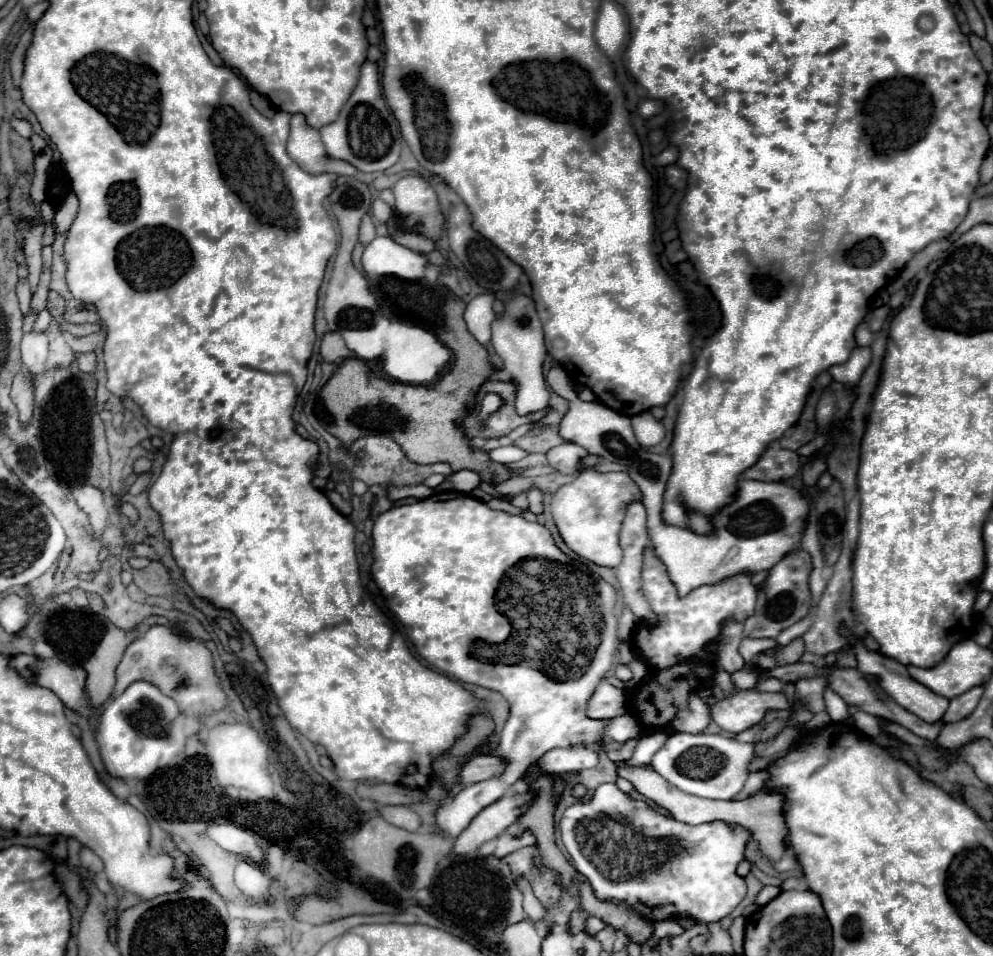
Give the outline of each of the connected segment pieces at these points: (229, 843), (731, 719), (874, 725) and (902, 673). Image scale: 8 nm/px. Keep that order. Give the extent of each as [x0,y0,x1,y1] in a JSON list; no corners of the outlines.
[[207,823,263,863],[711,689,797,733],[849,707,883,737],[853,639,949,723]]

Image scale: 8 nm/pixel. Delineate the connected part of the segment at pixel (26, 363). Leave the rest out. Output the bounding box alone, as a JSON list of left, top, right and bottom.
[21,331,47,377]

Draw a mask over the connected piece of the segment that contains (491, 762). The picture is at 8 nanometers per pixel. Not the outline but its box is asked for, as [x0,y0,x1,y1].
[461,753,505,783]

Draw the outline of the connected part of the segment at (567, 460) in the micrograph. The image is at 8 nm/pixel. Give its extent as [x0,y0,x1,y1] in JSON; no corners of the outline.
[547,443,587,475]

